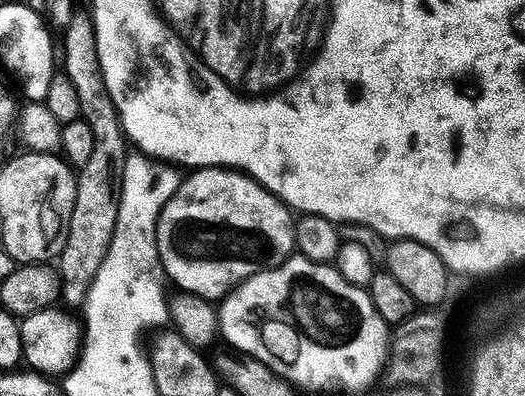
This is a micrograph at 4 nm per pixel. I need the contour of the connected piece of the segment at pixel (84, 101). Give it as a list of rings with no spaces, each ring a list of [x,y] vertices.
[[[75,17],[69,26],[64,28],[62,35],[64,37],[63,49],[61,45],[61,67],[63,73],[76,86],[81,118],[93,132],[93,154],[89,157],[89,161],[85,161],[83,167],[78,168],[73,213],[69,217],[69,233],[65,237],[65,245],[57,260],[62,302],[79,309],[87,299],[89,287],[93,285],[93,277],[97,277],[97,269],[101,269],[101,261],[105,261],[109,241],[113,241],[113,229],[117,225],[117,209],[121,201],[125,161],[129,154],[129,140],[123,133],[116,106],[113,105],[109,91],[105,88],[100,59],[96,53],[95,28],[90,20]]]

